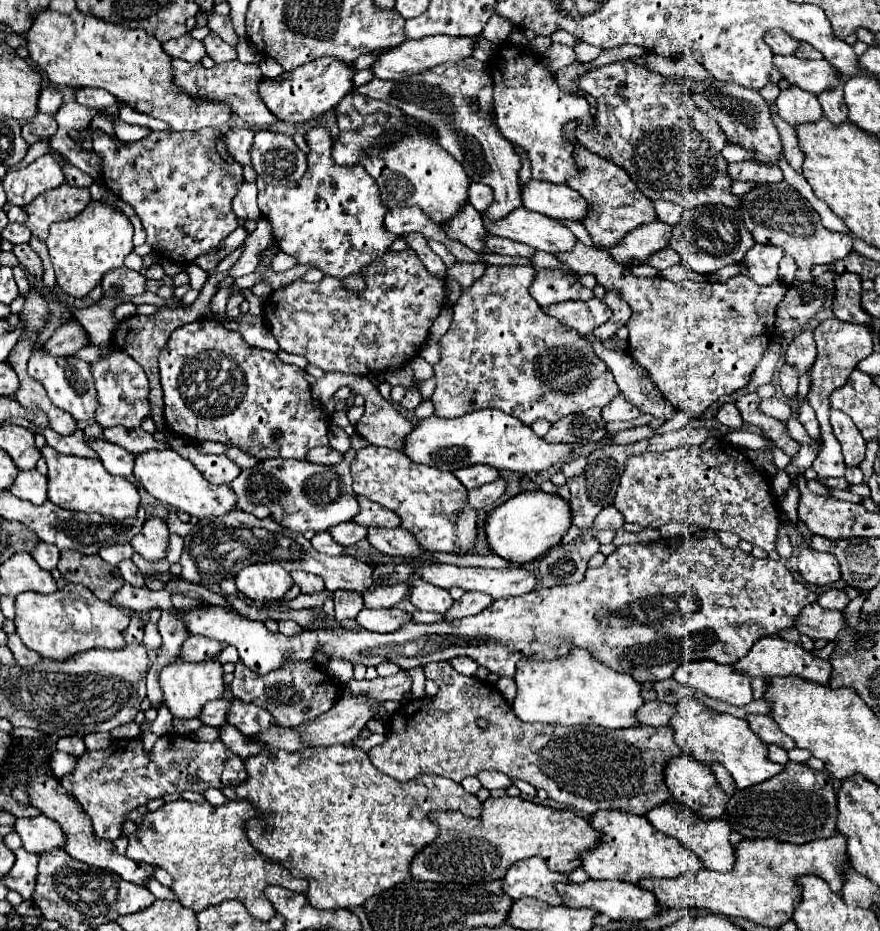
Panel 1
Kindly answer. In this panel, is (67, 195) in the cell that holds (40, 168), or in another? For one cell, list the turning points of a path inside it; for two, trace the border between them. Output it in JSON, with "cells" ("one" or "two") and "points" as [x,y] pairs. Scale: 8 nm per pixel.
{"cells":"two","points":[[24,207],[31,201],[34,201],[42,192],[65,183]]}

